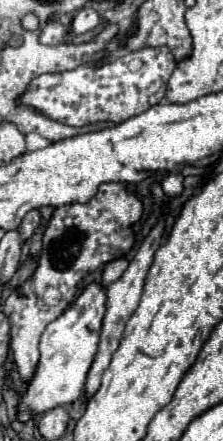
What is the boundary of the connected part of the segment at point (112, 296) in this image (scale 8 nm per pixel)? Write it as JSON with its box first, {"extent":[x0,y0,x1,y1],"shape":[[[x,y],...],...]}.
{"extent":[82,220,164,402],"shape":[[[160,220],[152,232],[146,236],[146,240],[142,242],[138,254],[134,256],[134,260],[130,262],[130,266],[126,268],[126,272],[116,280],[112,282],[110,286],[106,286],[106,314],[104,314],[104,320],[102,320],[102,330],[100,330],[100,342],[98,342],[98,352],[96,352],[96,358],[90,366],[90,372],[88,372],[88,378],[86,378],[86,388],[84,388],[84,396],[82,396],[82,402],[88,402],[96,390],[100,388],[100,378],[102,378],[102,372],[108,368],[110,360],[112,360],[112,354],[116,352],[118,344],[120,344],[120,338],[122,338],[122,332],[124,332],[124,324],[128,322],[130,314],[138,308],[138,302],[140,302],[140,296],[142,296],[142,288],[144,288],[144,280],[146,280],[146,274],[152,266],[152,260],[154,260],[154,252],[158,250],[160,242],[162,242],[162,232],[164,232],[164,222]]]}

